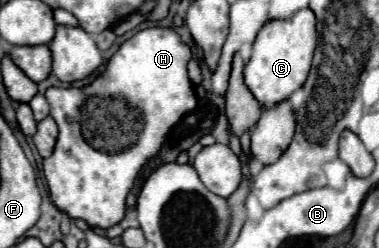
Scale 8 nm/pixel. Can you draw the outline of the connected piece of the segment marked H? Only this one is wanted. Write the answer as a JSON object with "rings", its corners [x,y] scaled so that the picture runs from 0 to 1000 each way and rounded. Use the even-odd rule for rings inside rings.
{"rings":[[[391,109],[391,117],[364,125],[338,165],[327,165],[317,198],[296,222],[296,238],[280,254],[274,294],[253,319],[259,343],[269,343],[269,383],[259,375],[227,399],[222,367],[201,351],[174,351],[174,359],[132,351],[121,367],[121,399],[132,415],[132,464],[153,496],[158,544],[153,544],[142,617],[127,641],[116,641],[116,706],[132,754],[132,802],[158,851],[179,859],[190,883],[216,883],[237,915],[264,915],[264,923],[301,915],[327,883],[332,794],[354,746],[359,706],[369,698],[380,657],[422,609],[438,536],[522,415],[507,335],[496,319],[496,278],[491,278],[501,238],[507,238],[507,214],[496,181],[480,173],[475,141],[459,117]],[[216,415],[222,415],[222,504],[211,536]]]}

